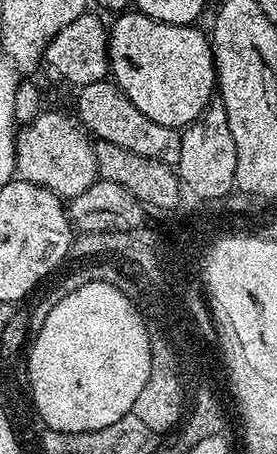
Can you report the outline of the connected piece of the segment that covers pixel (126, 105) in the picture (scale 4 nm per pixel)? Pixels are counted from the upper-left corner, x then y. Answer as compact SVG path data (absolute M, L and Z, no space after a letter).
M116 83L87 84L78 92L81 93L77 96L76 119L90 137L111 142L115 146L123 146L123 150L131 150L147 158L164 160L170 166L177 165L181 149L181 132L176 128L159 126L159 122L151 122L151 118L147 118L147 114L143 114L139 106L135 106L135 102L131 102L121 93Z

